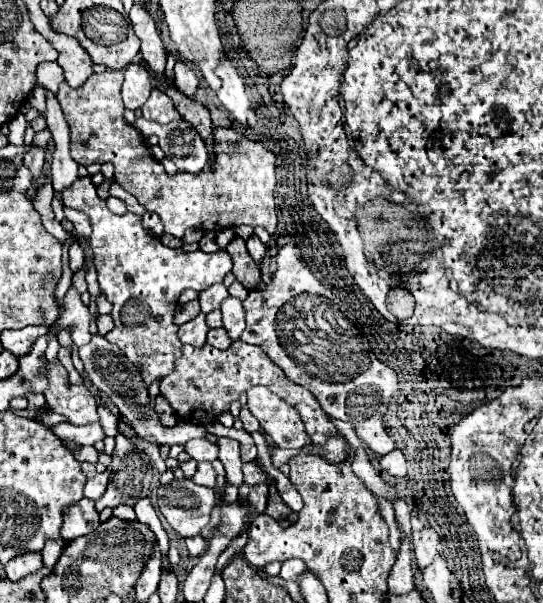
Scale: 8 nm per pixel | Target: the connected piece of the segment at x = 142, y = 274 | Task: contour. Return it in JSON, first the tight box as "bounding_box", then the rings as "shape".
{"bounding_box":[61,176,233,384],"shape":[[[89,176],[75,180],[61,196],[65,206],[85,212],[93,224],[93,234],[89,238],[93,262],[99,274],[99,286],[113,304],[111,316],[115,320],[115,328],[105,338],[111,344],[117,344],[129,360],[139,364],[147,384],[171,374],[183,346],[177,338],[177,326],[173,324],[181,292],[187,288],[207,290],[209,286],[223,282],[233,266],[231,256],[225,250],[207,254],[203,250],[183,252],[181,248],[173,250],[163,246],[157,236],[143,228],[141,216],[131,212],[123,216],[113,214],[105,200],[97,196],[97,188],[91,184]]]}

